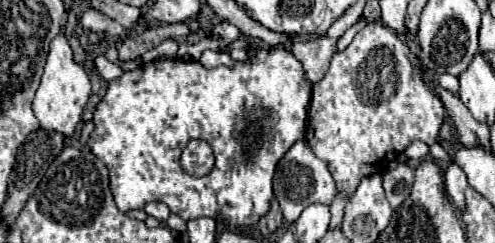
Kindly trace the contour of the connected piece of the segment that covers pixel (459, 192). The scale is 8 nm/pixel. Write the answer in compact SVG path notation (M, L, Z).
M451 161L445 169L445 187L447 187L447 193L451 197L451 201L455 203L455 207L459 207L461 211L465 209L465 189L467 189L467 177L463 173L463 169Z

